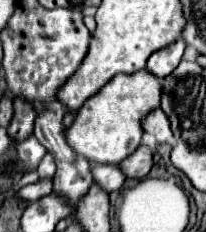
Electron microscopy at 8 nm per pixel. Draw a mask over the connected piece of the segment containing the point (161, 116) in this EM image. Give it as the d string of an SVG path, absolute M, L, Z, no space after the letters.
M157 108L153 110L145 120L143 120L143 130L153 134L157 138L157 142L167 142L173 134L171 134L171 128L169 128L169 118L167 114Z

